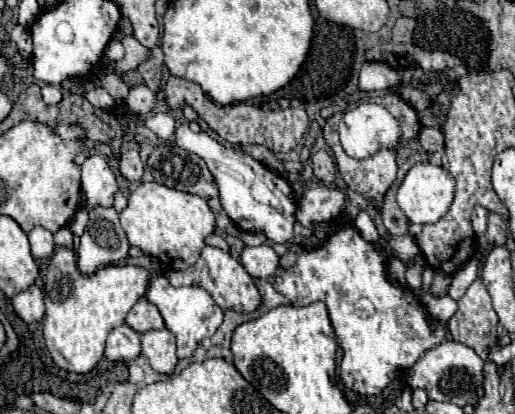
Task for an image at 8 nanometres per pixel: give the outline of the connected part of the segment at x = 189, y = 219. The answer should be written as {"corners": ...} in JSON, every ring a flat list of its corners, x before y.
{"corners":[[141,183,131,191,127,207,119,213,119,219,131,245,157,257,165,269,181,271,197,263,205,247,203,239,215,229,215,215,203,197,169,189,161,183]]}

